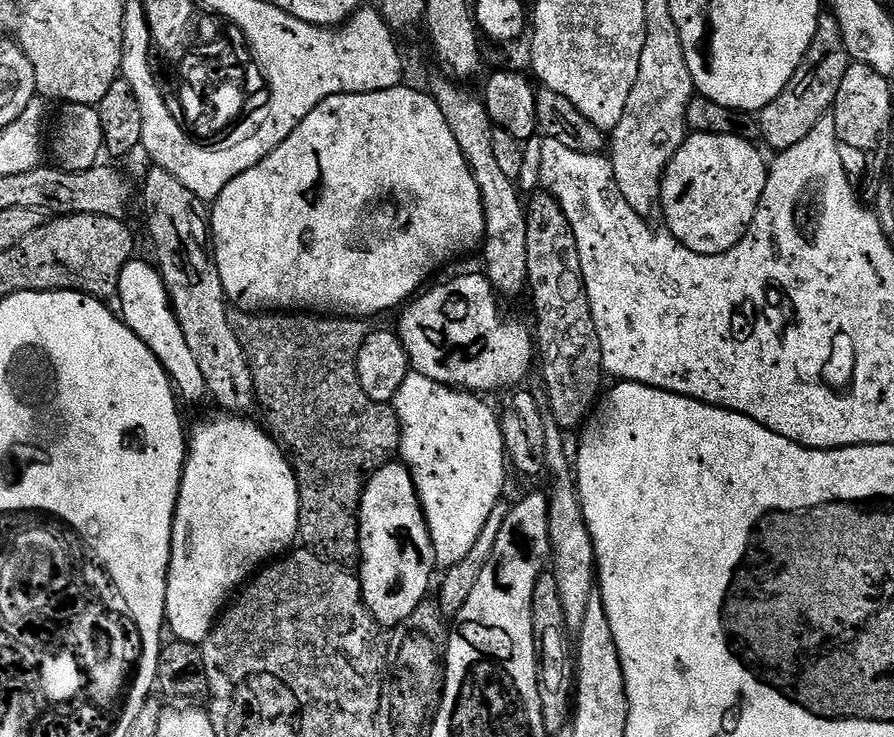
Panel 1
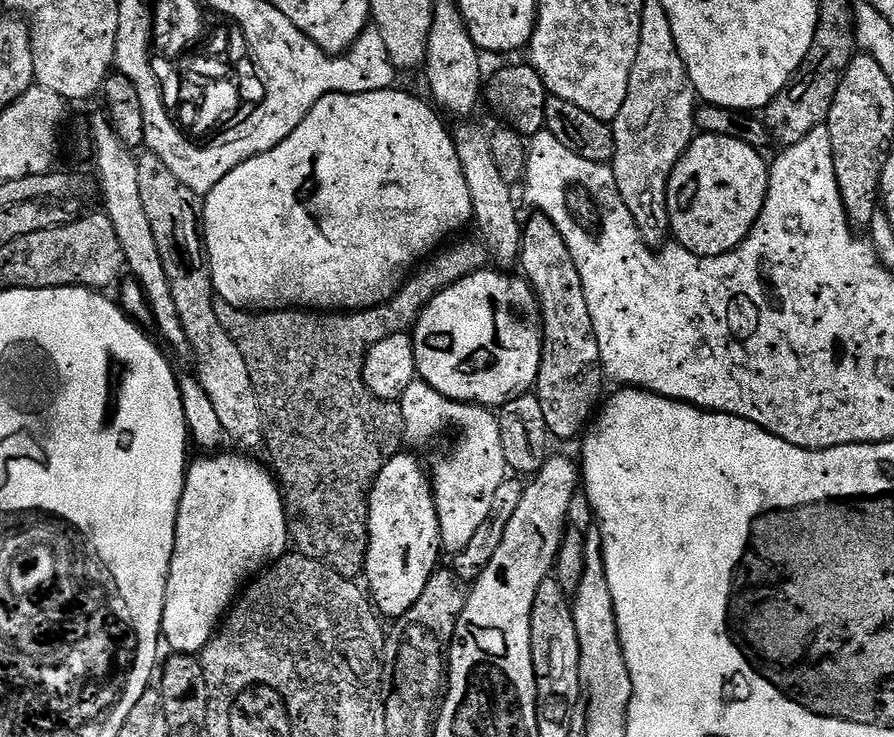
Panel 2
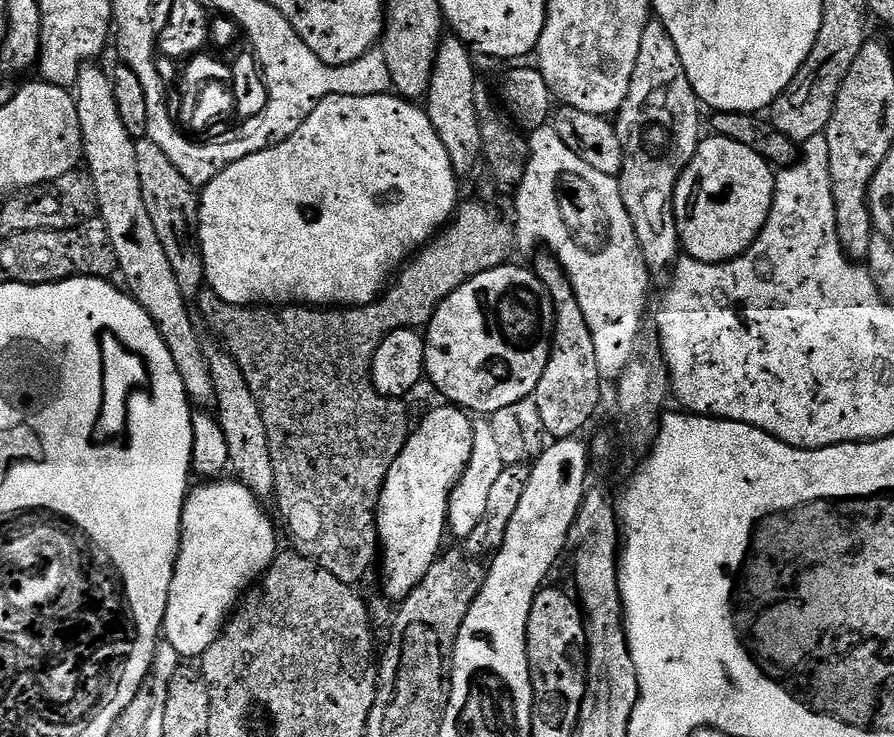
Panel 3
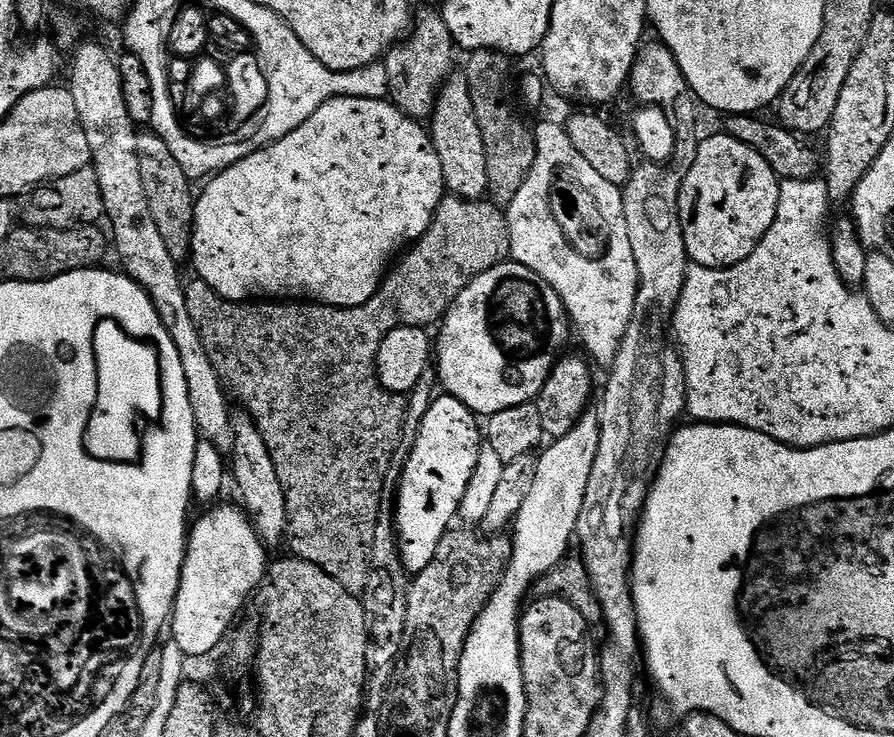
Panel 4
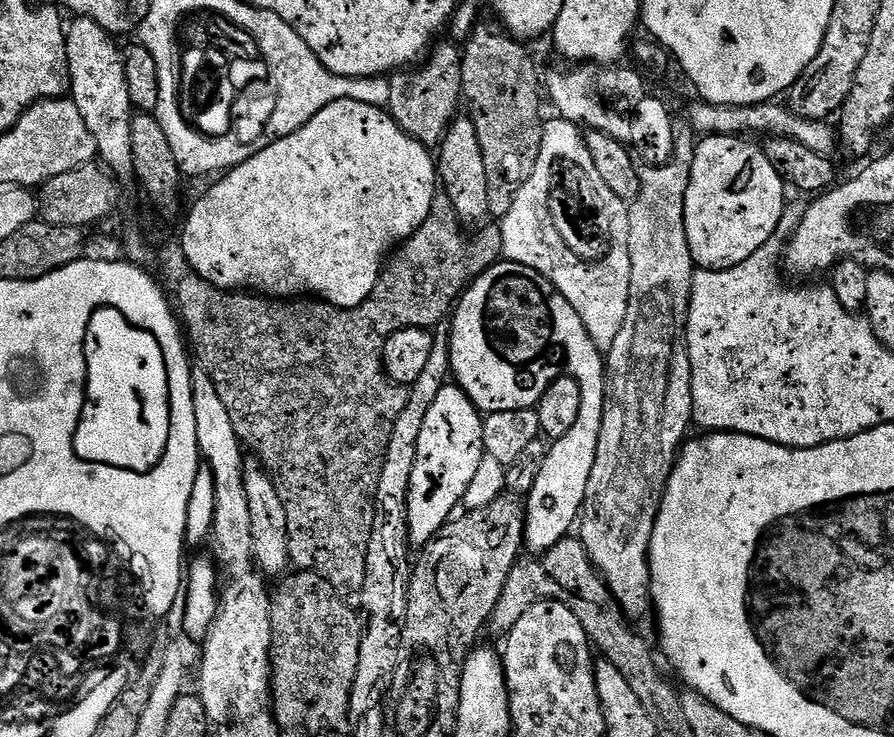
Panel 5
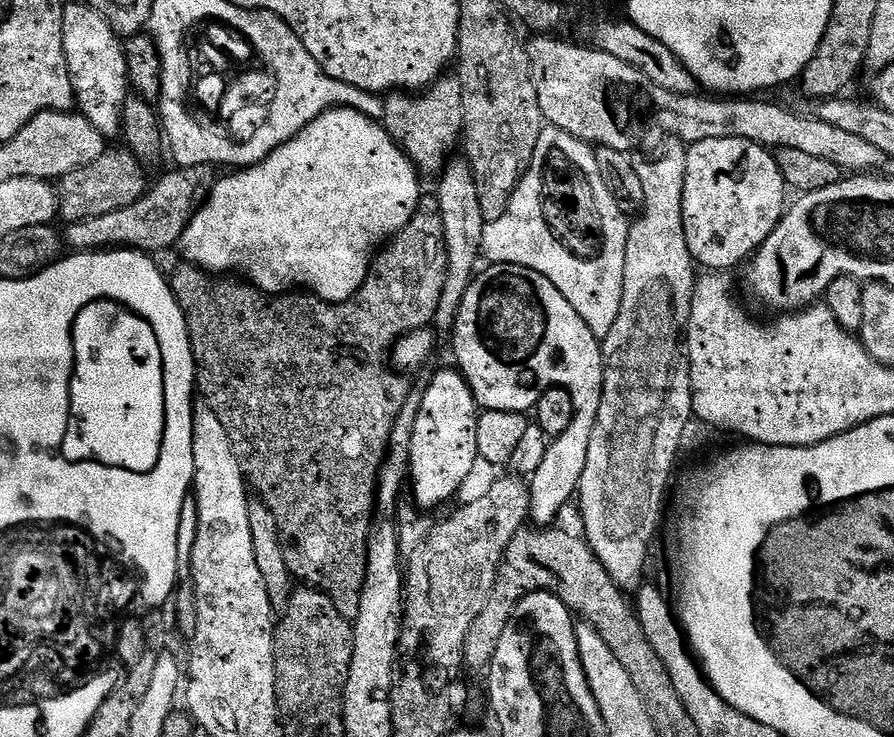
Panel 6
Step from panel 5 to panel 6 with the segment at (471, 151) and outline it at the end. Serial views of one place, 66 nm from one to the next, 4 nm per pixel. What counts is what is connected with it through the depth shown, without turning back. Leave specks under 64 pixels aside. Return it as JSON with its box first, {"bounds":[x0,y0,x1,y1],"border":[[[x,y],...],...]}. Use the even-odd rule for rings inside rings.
{"bounds":[432,159,486,338],"border":[[[449,159],[444,165],[443,172],[438,176],[440,189],[435,189],[434,192],[442,214],[444,241],[448,251],[448,274],[432,324],[435,331],[444,338],[451,337],[456,327],[456,315],[460,313],[462,306],[462,298],[477,275],[476,263],[482,260],[482,234],[486,223],[482,218],[482,205],[478,202],[478,186],[472,173],[472,165],[467,159],[456,159]]]}

